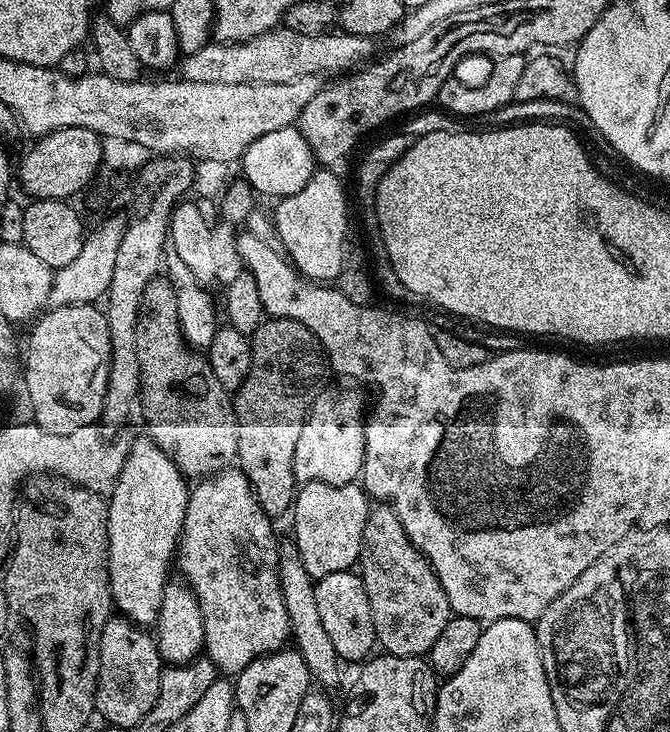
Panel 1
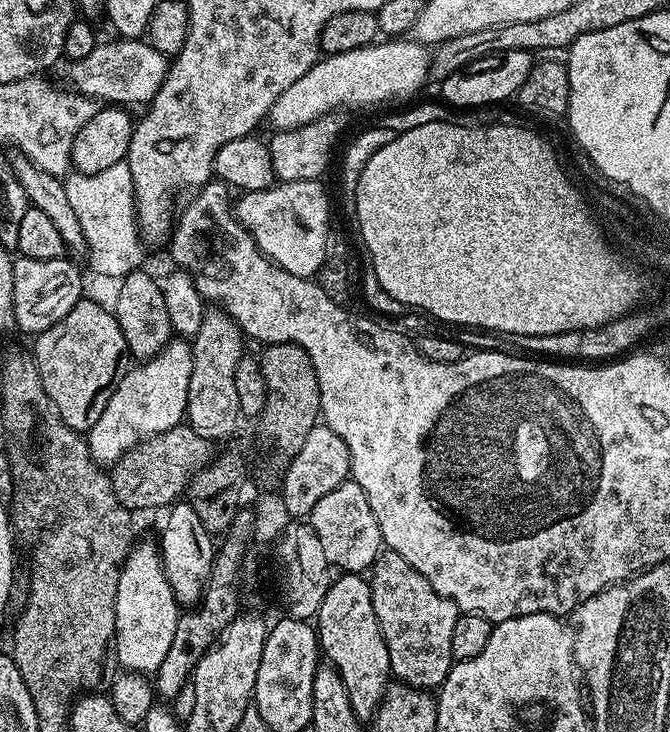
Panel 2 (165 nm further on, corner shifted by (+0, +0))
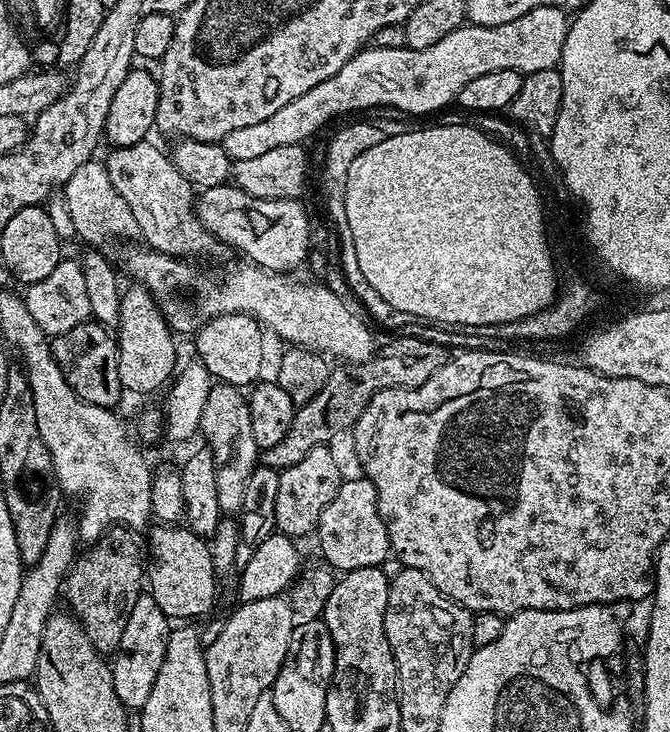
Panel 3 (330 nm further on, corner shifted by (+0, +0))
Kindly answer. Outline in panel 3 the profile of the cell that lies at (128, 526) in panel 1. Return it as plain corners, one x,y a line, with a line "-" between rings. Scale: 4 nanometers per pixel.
141,594
130,610
126,630
122,630
120,651
111,657
110,667
114,678
114,694
125,710
139,710
146,706
150,690
154,690
154,678
162,670
162,658
166,658
166,642
170,631
170,619
158,608
158,603
149,594

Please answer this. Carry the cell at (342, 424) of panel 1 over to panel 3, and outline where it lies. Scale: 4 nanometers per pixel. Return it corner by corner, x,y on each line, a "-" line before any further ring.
328,446
311,449
300,462
280,472
276,503
277,533
299,538
298,536
304,536
307,532
317,531
322,510
326,510
342,483
340,464
331,450

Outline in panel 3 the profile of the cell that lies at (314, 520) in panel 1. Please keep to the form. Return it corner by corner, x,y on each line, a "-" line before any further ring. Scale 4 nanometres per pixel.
367,478
359,479
345,479
320,515
320,552
328,559
327,567
340,574
383,565
383,560
390,556
388,528
382,522
382,514
378,510
378,490
374,482

